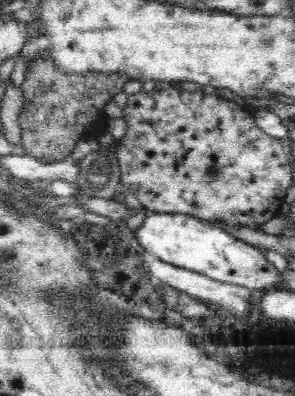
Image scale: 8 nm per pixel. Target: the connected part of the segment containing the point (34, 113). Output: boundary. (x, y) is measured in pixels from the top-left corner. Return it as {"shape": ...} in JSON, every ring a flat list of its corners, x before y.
{"shape":[[44,48,38,53,38,57,30,63,30,69,27,69,23,84,20,86,23,89,24,104,17,122,21,128,21,143,26,154,44,163,52,163,68,157,73,153,76,145,88,137,87,128,89,126,97,124,100,130,103,128,102,124,107,119,104,115,105,105,114,95,123,91,124,84,129,79,130,77,124,71,70,73,70,75,66,75,59,70,58,65,55,65,50,54]]}

